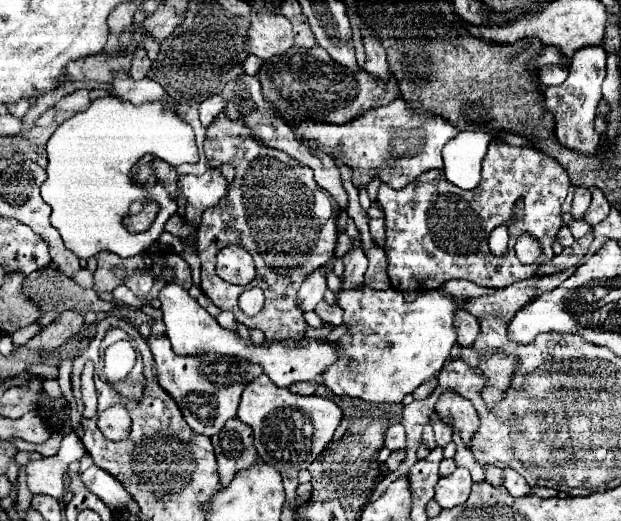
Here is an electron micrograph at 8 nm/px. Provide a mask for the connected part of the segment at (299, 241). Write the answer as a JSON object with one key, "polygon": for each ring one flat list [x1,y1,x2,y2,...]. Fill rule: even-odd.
{"polygon":[[220,112,208,126,204,142,204,152,210,166,232,164,236,178,224,200,202,216,196,240,196,252,202,268,200,288,220,310,230,310,248,328,262,330,266,340,296,340,298,336,304,336,308,328,304,310,298,306,302,276,312,274,334,256,338,234,336,202,330,200,330,194,316,184,312,168,300,164,286,152,272,150,252,138,244,138,242,134,246,128,238,124,232,128,230,124,232,122,226,114],[228,244,242,244,254,258,256,278,246,286,230,284,214,270,216,254],[278,254,284,262,278,262],[290,260,296,260,296,264],[254,286,264,290,266,302,262,312,250,318,238,308,238,294]]}

